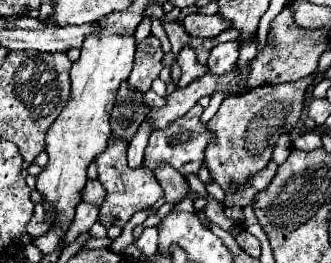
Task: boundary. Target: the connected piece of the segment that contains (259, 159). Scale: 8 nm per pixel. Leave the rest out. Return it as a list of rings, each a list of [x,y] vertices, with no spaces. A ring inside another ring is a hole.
[[[303,77],[293,83],[281,85],[261,85],[241,97],[225,97],[215,117],[207,123],[213,133],[207,149],[205,161],[207,169],[223,191],[231,191],[245,183],[249,175],[255,175],[271,161],[271,151],[283,133],[291,133],[301,117],[305,105],[305,91],[315,77]]]

